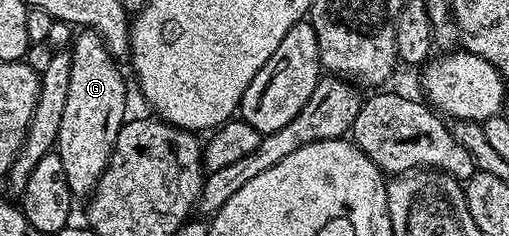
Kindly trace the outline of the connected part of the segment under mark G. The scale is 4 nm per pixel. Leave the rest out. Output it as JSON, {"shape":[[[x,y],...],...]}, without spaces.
{"shape":[[[93,30],[78,32],[70,53],[70,87],[67,90],[66,109],[59,123],[55,152],[62,160],[70,193],[74,198],[85,199],[102,177],[113,154],[115,139],[127,119],[127,87],[116,58],[110,55],[102,37]]]}

